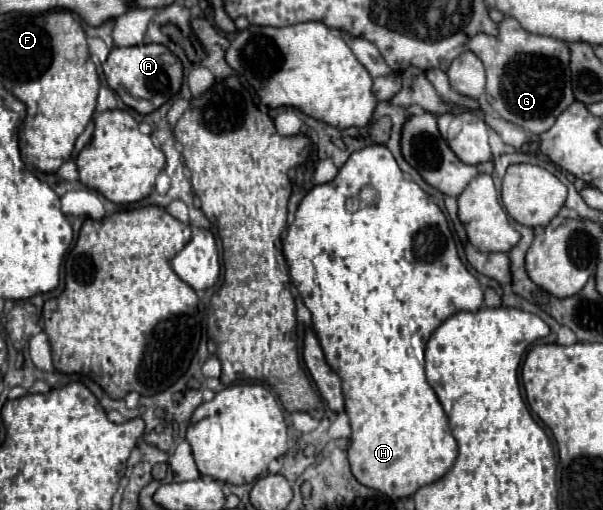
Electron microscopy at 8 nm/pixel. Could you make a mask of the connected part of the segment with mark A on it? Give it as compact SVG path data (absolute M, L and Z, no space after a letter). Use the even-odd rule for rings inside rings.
M137 44L129 48L113 48L103 62L107 84L119 94L125 106L147 116L175 98L183 86L183 64L163 44Z

